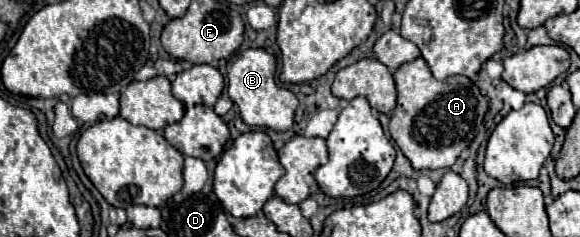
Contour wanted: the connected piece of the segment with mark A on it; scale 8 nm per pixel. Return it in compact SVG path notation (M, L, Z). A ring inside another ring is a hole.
M416 58L400 66L394 72L394 82L398 90L398 104L390 116L390 136L416 172L450 168L484 124L488 98L480 94L478 86L466 76L452 76L446 78L446 82L436 80L424 58Z

